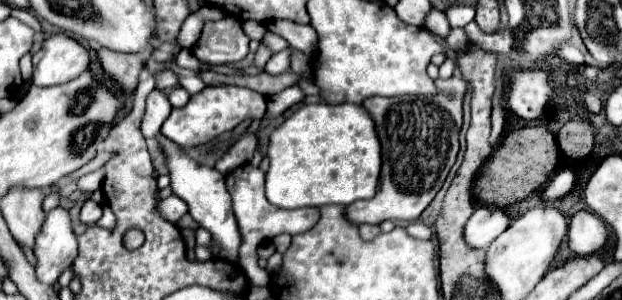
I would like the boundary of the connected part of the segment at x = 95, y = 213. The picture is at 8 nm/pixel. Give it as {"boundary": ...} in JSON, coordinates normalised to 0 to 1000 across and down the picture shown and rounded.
{"boundary":[[[141,663],[141,670],[132,683],[129,737],[145,750],[145,743],[154,743],[161,723],[164,723],[164,683],[154,677],[154,670],[148,670],[148,663]]]}

